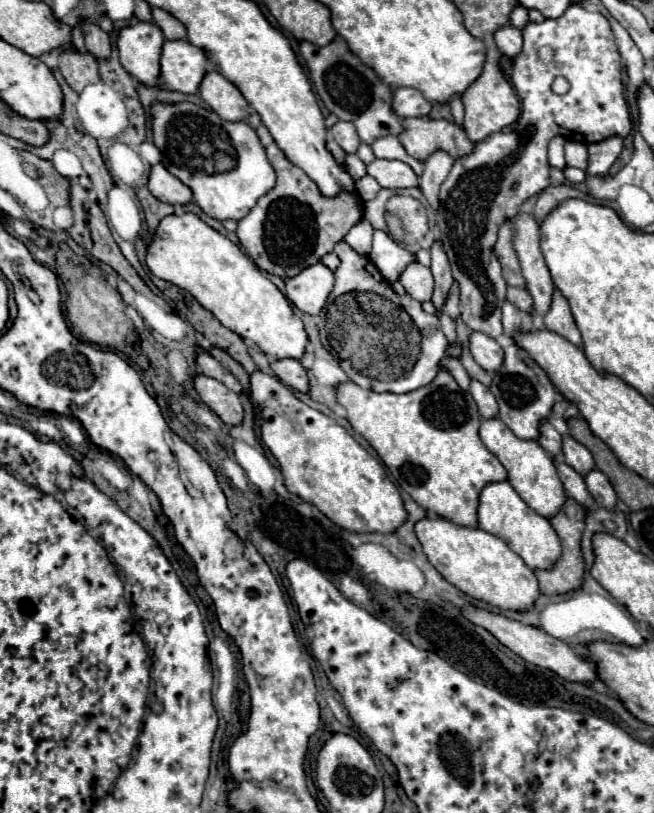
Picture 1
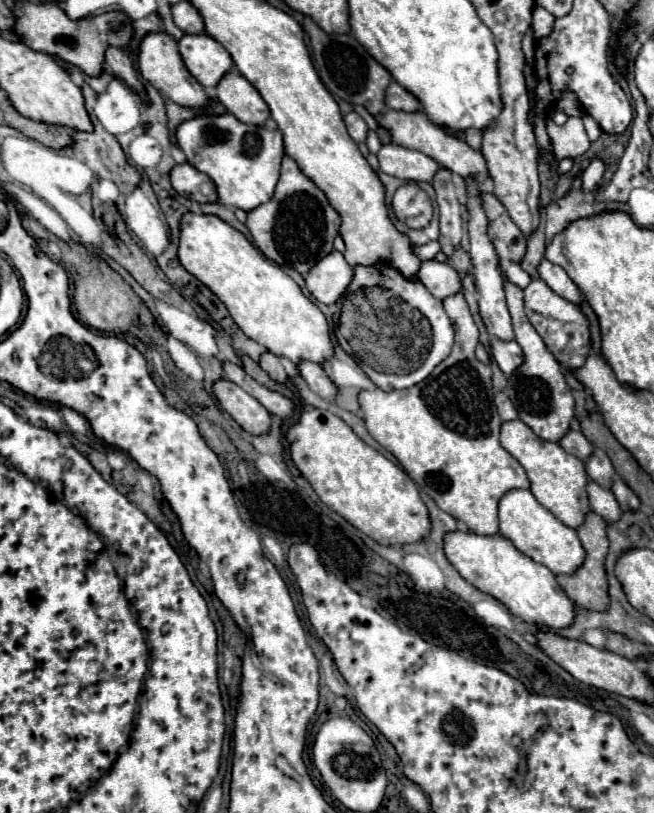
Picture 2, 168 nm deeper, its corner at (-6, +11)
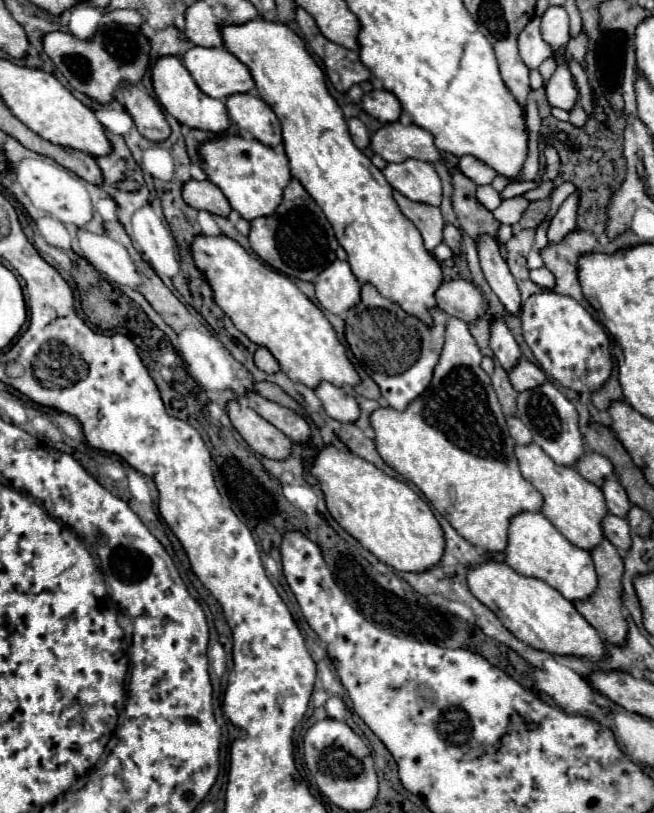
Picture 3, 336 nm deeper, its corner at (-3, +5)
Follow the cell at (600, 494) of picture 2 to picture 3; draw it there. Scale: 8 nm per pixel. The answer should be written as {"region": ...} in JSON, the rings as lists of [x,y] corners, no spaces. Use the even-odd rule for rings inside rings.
{"region":[[[607,513],[603,519],[603,535],[621,551],[627,551],[631,547],[631,529],[629,523],[623,517],[615,517],[613,513]]]}

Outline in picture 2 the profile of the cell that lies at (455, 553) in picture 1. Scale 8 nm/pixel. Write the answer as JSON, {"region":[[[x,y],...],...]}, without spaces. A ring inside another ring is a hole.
{"region":[[[454,531],[444,537],[444,553],[468,583],[498,599],[518,619],[544,629],[564,629],[574,623],[576,605],[558,585],[556,575],[544,565],[522,555],[506,537],[482,537],[472,531]]]}

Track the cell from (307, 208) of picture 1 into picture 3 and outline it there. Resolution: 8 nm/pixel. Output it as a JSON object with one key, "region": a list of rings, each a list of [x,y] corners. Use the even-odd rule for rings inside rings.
{"region":[[[291,179],[285,187],[283,201],[275,213],[251,221],[249,243],[253,251],[275,271],[301,281],[313,281],[327,265],[331,265],[339,247],[325,213],[297,179]]]}

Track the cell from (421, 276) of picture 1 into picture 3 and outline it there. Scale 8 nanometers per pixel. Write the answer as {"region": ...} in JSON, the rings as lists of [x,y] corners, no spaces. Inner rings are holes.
{"region":[[[465,279],[443,281],[435,291],[435,301],[437,307],[443,309],[449,317],[463,319],[465,323],[475,321],[477,315],[485,311],[485,303],[479,289]]]}

